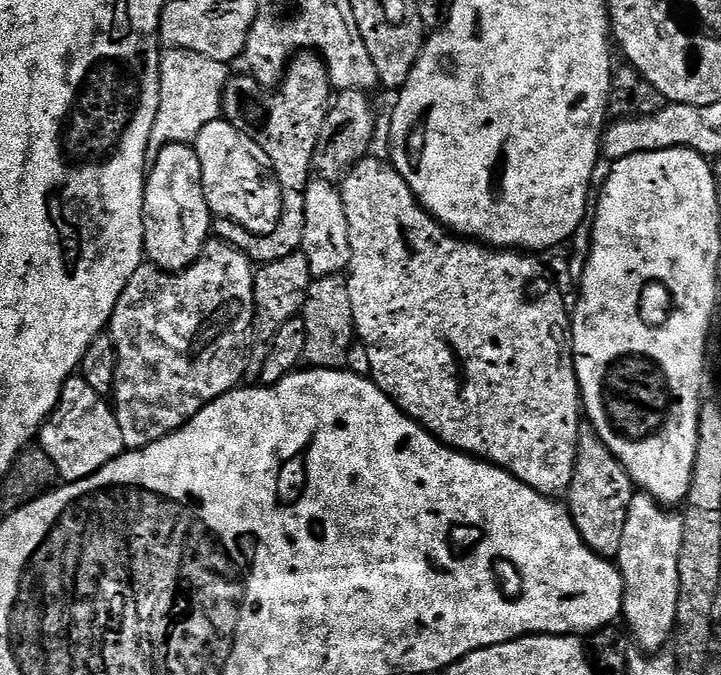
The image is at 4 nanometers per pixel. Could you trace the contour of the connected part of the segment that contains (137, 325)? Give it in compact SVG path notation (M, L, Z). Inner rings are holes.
M215 238L209 239L208 243L204 245L204 249L200 251L200 257L195 260L189 268L185 268L182 272L163 272L162 269L156 267L155 264L143 263L138 270L134 270L134 278L130 278L130 282L126 282L126 290L122 290L122 294L118 298L118 306L114 310L110 321L110 335L114 346L116 347L116 381L112 387L111 399L114 401L114 411L118 418L118 426L122 430L122 442L125 449L135 450L138 448L145 448L150 446L154 442L158 442L162 437L170 435L171 432L176 432L186 421L192 420L194 414L198 414L206 407L212 400L217 400L219 396L224 396L228 392L231 392L233 388L237 387L245 379L246 369L248 366L248 357L250 355L250 343L248 344L248 336L250 340L250 333L253 331L256 322L256 307L254 306L254 282L256 281L256 273L254 271L254 265L248 257L244 256L236 249L233 244L228 244L225 240L218 240Z

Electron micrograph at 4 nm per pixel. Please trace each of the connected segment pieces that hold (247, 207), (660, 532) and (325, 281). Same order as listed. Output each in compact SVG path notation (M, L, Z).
M221 118L201 124L194 147L198 162L202 162L202 187L213 217L257 234L272 232L274 226L278 226L282 214L280 184L254 147L253 141L235 124Z
M647 494L633 495L630 502L630 514L626 514L626 527L622 529L622 546L618 550L618 554L614 558L615 563L618 565L622 578L624 579L624 610L622 613L623 623L628 623L628 628L632 631L632 636L636 639L635 647L643 650L648 654L659 653L664 643L669 643L670 637L673 635L676 626L676 615L678 614L678 554L682 554L682 526L684 525L683 515L674 513L675 511L669 510L665 505L659 504L653 496Z
M343 275L315 277L304 294L302 315L306 322L303 363L314 368L347 369L348 355L357 339L347 279Z

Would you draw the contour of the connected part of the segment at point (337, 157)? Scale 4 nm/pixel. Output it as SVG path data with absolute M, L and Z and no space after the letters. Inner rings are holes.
M346 90L333 99L322 126L322 134L318 134L318 146L312 159L312 171L319 179L343 181L349 170L371 153L368 151L376 136L376 112L372 109L372 98L366 92Z

